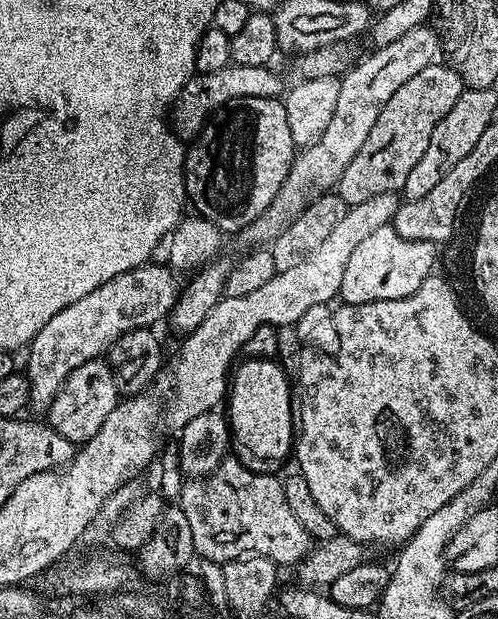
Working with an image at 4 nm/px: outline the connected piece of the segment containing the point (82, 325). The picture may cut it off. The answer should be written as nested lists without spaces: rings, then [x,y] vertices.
[[[155,265],[139,266],[135,270],[125,272],[113,280],[101,284],[96,290],[89,292],[89,296],[81,296],[81,300],[61,308],[61,312],[57,312],[57,316],[53,316],[53,320],[49,320],[49,324],[45,324],[45,328],[41,328],[37,332],[37,336],[31,341],[31,345],[26,351],[28,354],[25,373],[27,382],[31,385],[29,406],[32,411],[34,409],[39,412],[48,410],[51,407],[53,396],[57,396],[57,392],[63,387],[67,377],[81,364],[102,359],[121,335],[127,334],[130,330],[154,327],[156,325],[154,322],[159,322],[162,318],[164,321],[170,315],[181,291],[180,275],[170,265]]]

